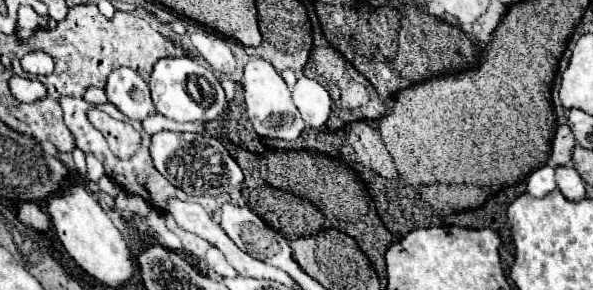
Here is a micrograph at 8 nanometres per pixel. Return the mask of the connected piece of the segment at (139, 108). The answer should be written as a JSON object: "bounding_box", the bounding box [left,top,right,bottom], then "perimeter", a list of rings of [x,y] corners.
{"bounding_box":[104,67,154,121],"perimeter":[[[128,67],[114,69],[108,75],[108,83],[104,91],[108,101],[114,103],[130,119],[142,121],[144,117],[154,113],[154,103],[148,85],[142,81],[142,77],[136,71]]]}

